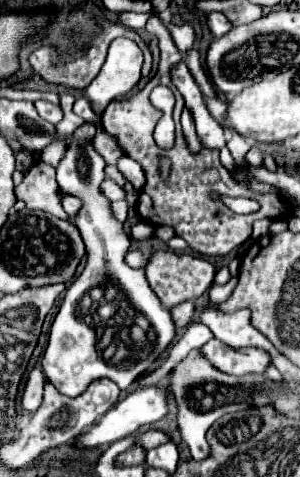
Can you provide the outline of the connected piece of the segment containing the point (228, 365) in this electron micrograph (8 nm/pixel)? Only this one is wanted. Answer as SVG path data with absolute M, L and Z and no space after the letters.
M217 338L209 340L201 348L201 352L213 362L213 366L227 374L249 374L249 372L263 374L269 364L269 354L265 354L263 350L257 348L235 350Z

